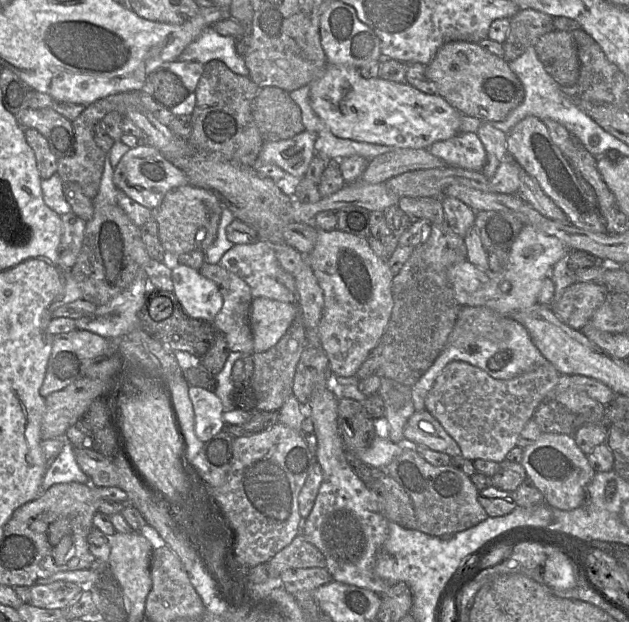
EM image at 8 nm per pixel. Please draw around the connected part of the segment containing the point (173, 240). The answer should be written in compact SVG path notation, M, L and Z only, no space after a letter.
M187 184L168 191L161 204L153 210L153 219L157 222L159 240L169 256L169 260L170 257L176 257L191 251L205 252L216 240L221 212L222 202L210 190Z

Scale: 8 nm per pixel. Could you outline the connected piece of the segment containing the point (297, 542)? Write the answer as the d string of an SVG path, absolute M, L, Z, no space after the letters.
M304 536L295 537L267 562L268 575L274 578L280 578L285 570L295 568L326 568L323 554Z

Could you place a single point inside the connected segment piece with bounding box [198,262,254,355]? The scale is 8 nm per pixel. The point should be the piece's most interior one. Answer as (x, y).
(233, 320)

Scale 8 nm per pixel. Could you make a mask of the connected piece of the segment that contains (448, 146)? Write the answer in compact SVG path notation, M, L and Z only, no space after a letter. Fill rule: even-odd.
M459 132L450 139L434 142L428 150L450 167L481 171L486 163L485 149L475 133Z

